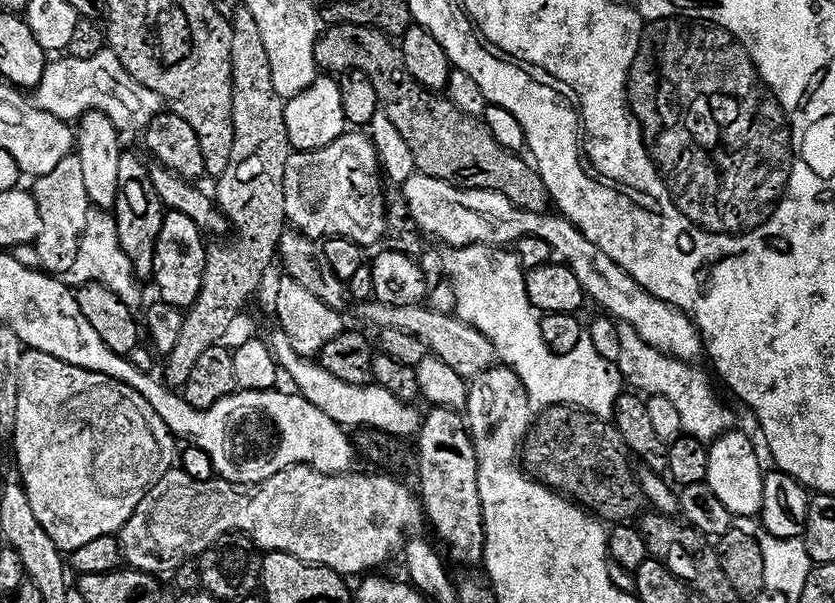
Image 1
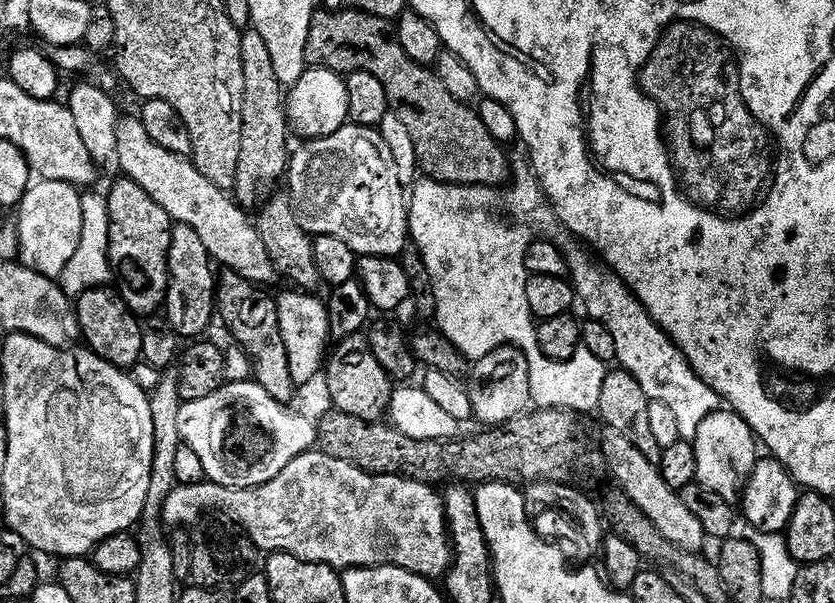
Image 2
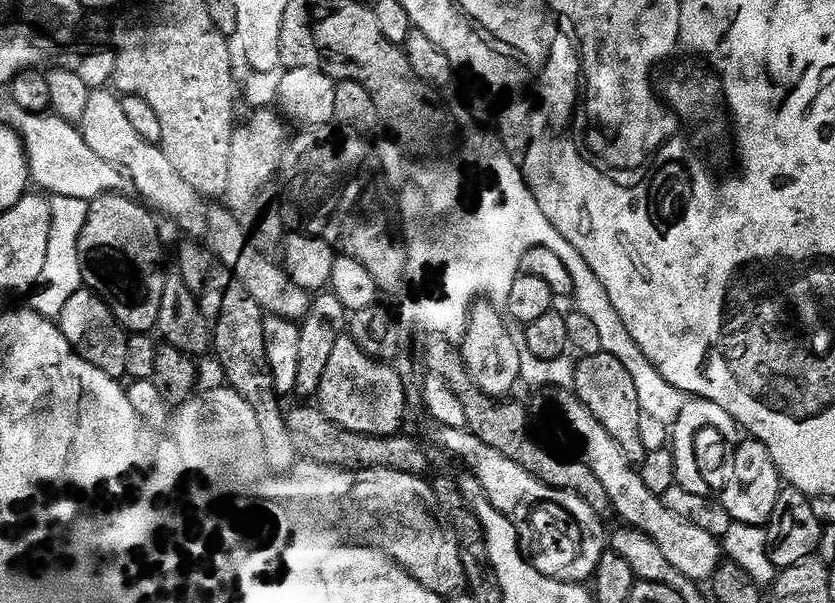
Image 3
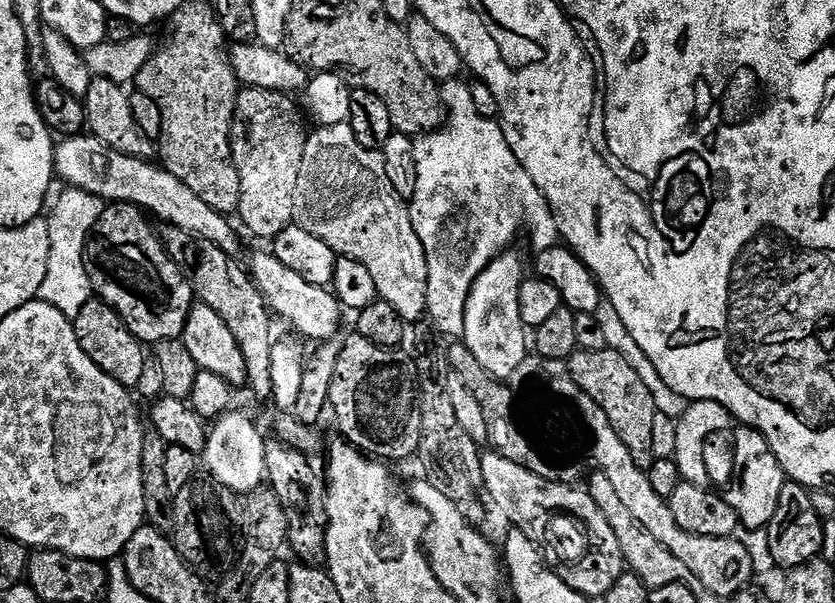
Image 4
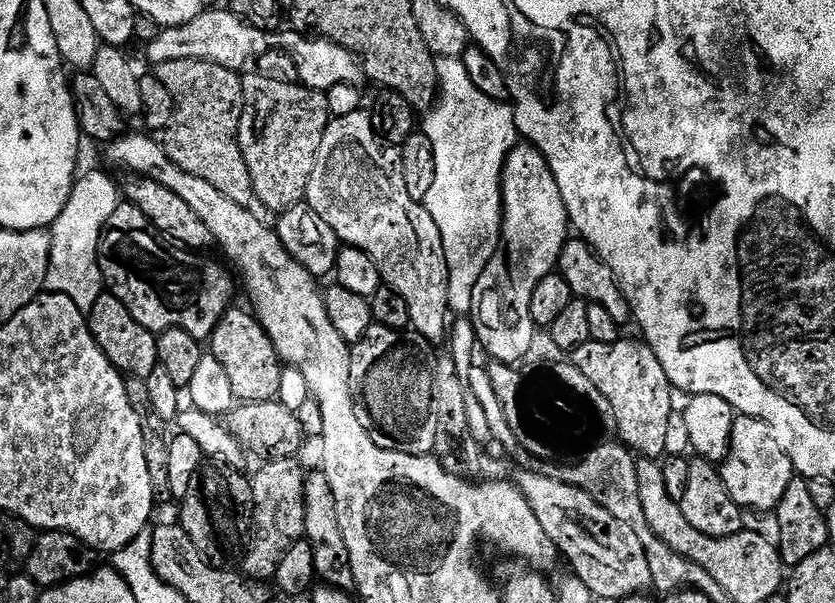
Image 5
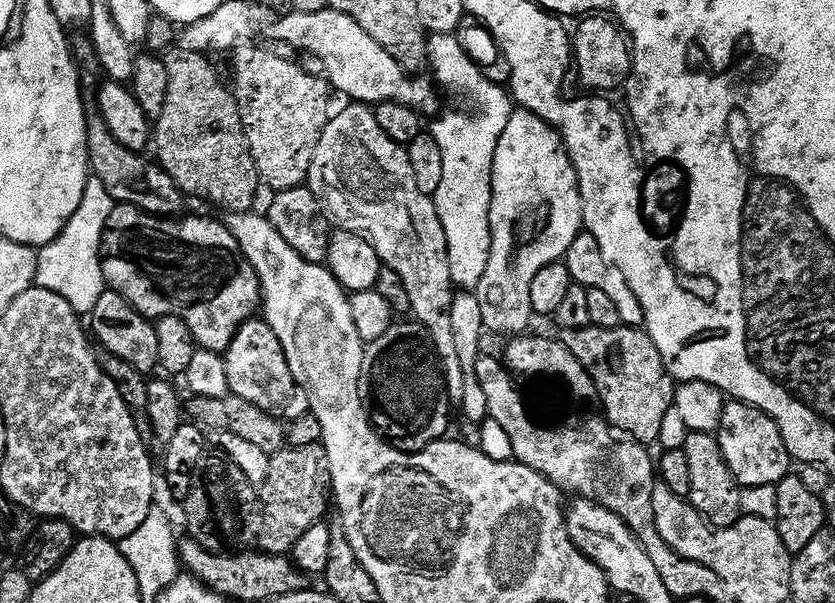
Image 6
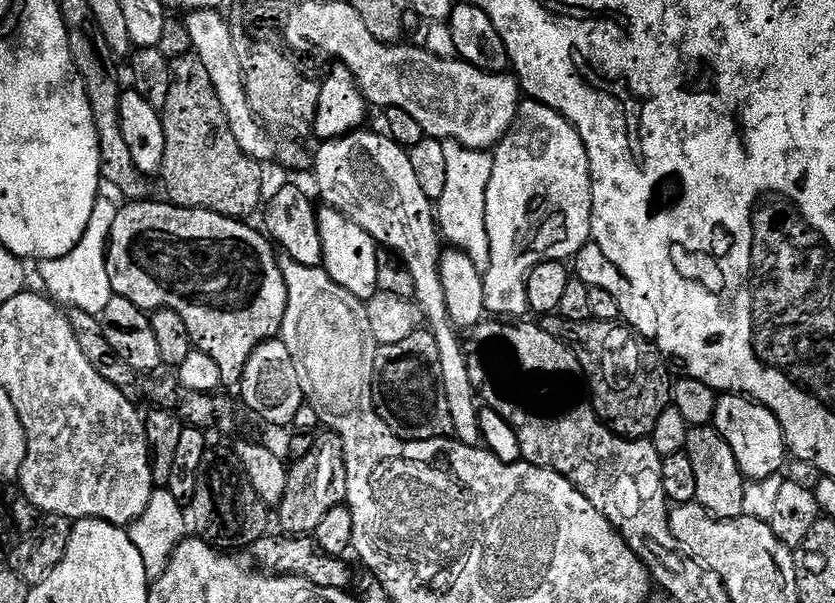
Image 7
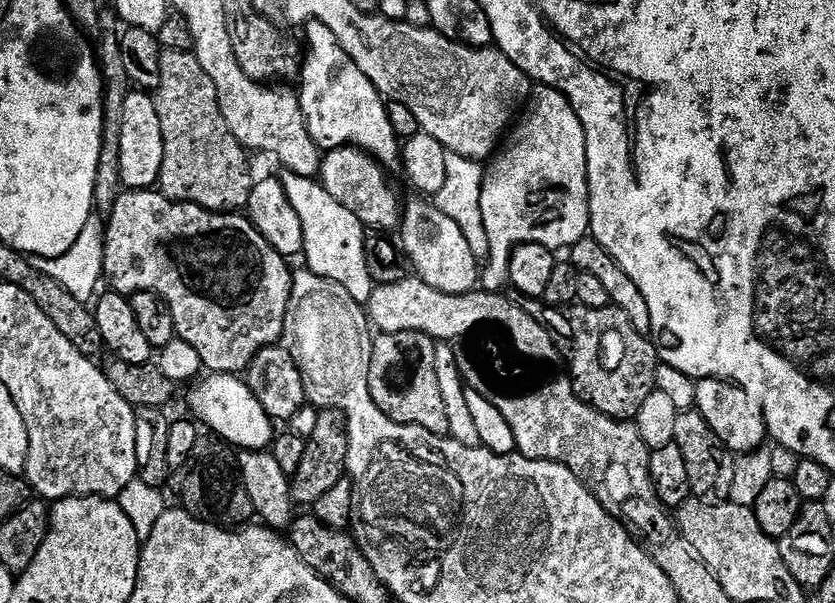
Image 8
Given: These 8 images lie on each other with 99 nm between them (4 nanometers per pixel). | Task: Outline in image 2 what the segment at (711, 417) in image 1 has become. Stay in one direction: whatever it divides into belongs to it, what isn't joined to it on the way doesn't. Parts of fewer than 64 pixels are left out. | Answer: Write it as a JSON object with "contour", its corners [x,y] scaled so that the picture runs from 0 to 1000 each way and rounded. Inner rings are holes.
{"contour":[[[697,421],[686,426],[683,464],[693,502],[702,507],[702,521],[708,529],[720,532],[732,547],[741,605],[764,632],[777,665],[787,663],[802,673],[812,698],[814,728],[832,731],[836,706],[841,706],[850,687],[863,682],[865,658],[829,612],[812,572],[792,551],[751,471],[715,438]]]}

